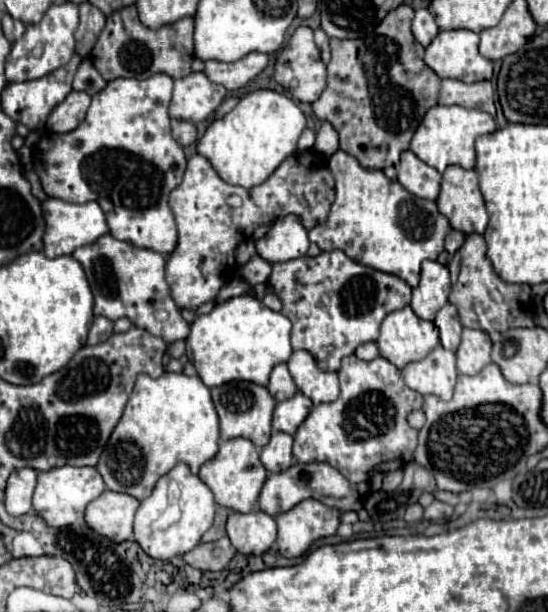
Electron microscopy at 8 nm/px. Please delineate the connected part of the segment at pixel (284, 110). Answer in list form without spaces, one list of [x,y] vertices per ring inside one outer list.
[[[253,90],[247,96],[243,96],[241,102],[229,114],[215,120],[205,130],[203,138],[197,142],[197,152],[211,162],[215,172],[227,184],[237,184],[241,188],[253,188],[253,186],[263,184],[289,154],[297,152],[297,140],[299,140],[305,124],[307,124],[307,120],[303,116],[303,112],[299,110],[299,106],[285,94],[279,94],[273,90]]]

